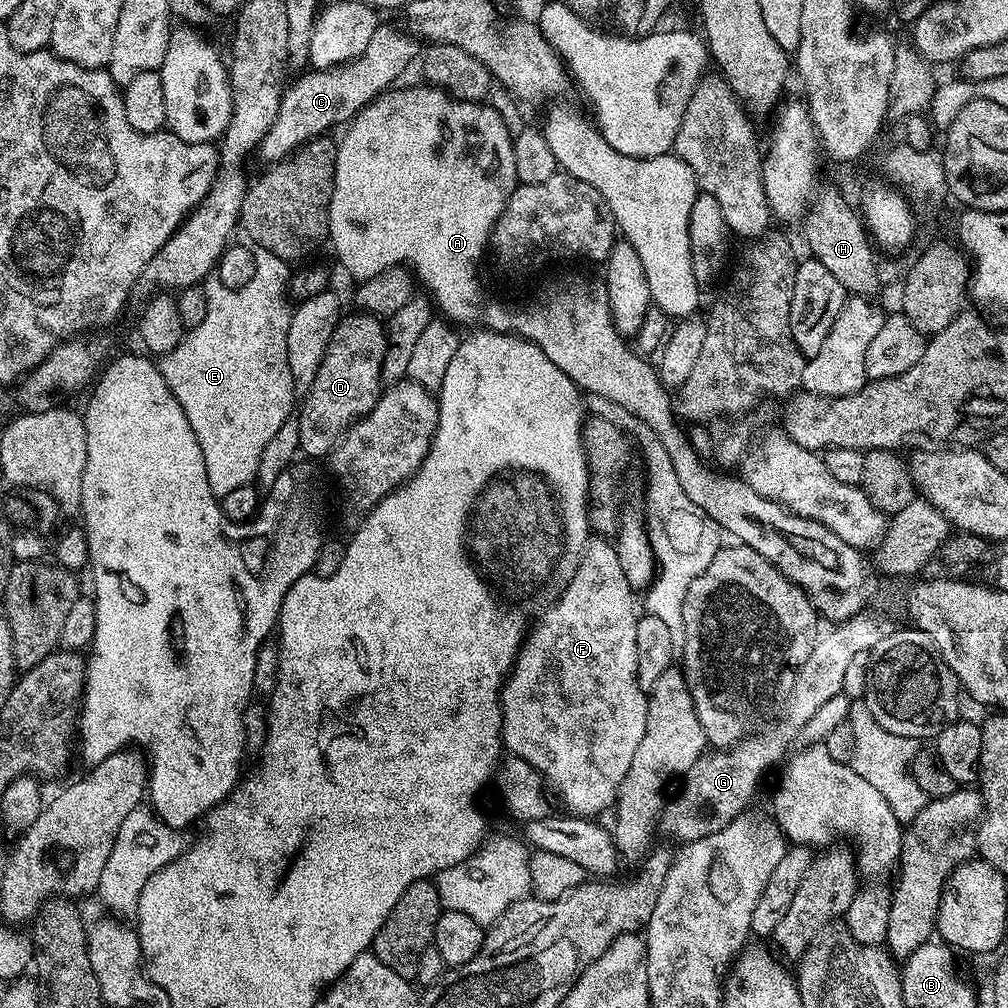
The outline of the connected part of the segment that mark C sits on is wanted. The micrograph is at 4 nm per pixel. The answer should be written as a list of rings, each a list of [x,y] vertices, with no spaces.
[[[377,26],[370,38],[370,46],[366,46],[358,58],[348,64],[339,64],[336,68],[308,70],[294,84],[289,83],[280,98],[278,118],[274,118],[274,126],[270,126],[266,138],[262,138],[258,156],[270,160],[268,162],[286,160],[313,138],[331,133],[331,128],[336,128],[339,124],[347,125],[366,105],[389,91],[397,83],[395,80],[415,60],[417,63],[422,52],[417,37],[403,27],[400,28]]]

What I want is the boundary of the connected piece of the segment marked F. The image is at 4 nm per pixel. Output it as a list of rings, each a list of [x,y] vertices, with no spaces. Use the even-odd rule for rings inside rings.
[[[589,539],[584,556],[580,560],[578,570],[574,578],[566,586],[566,590],[554,603],[544,609],[542,615],[533,623],[529,633],[520,645],[520,653],[512,663],[512,670],[508,673],[508,679],[504,681],[504,687],[500,690],[500,713],[502,714],[502,726],[500,734],[502,744],[511,755],[530,762],[530,766],[545,782],[545,785],[569,808],[567,811],[576,818],[596,818],[599,812],[604,812],[613,807],[616,795],[620,793],[622,778],[626,778],[626,770],[630,770],[630,761],[634,759],[634,753],[638,742],[642,742],[642,733],[646,730],[646,710],[648,698],[645,689],[638,682],[638,622],[640,616],[636,612],[638,608],[637,593],[626,582],[626,573],[622,565],[618,563],[618,554],[615,547],[607,539]]]

